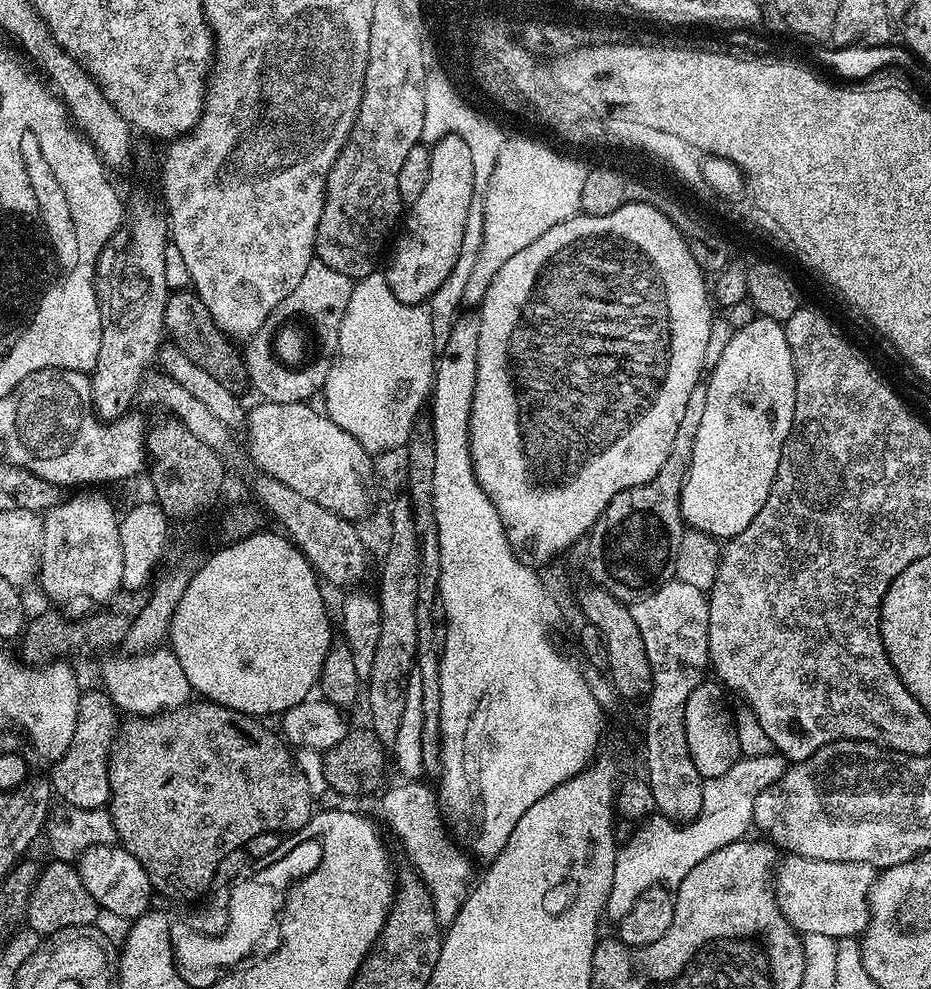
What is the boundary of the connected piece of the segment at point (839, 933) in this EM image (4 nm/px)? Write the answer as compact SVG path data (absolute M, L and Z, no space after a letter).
M788 854L774 873L776 901L801 934L826 934L836 941L856 938L868 929L868 895L877 875L877 868L866 862L826 862Z

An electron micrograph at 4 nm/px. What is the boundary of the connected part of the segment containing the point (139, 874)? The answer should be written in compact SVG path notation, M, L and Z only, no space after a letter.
M103 844L86 850L80 855L78 871L86 890L90 890L90 898L94 898L101 908L122 914L122 918L136 920L143 912L149 911L153 903L154 889L142 862L138 862L138 858L123 846Z

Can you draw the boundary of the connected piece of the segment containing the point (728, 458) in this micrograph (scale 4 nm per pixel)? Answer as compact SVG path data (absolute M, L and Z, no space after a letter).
M757 315L750 326L732 332L729 337L712 368L712 377L706 380L706 411L702 413L698 434L694 434L690 470L680 491L680 514L685 525L720 542L742 534L754 522L754 514L762 510L774 486L784 441L792 429L796 401L796 367L781 321Z

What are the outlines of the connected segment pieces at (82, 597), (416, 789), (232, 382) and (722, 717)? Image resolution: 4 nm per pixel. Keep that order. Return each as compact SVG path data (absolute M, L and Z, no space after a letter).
M92 490L77 491L77 496L61 499L43 513L44 549L38 585L54 603L64 604L63 611L72 618L91 613L94 606L111 600L122 588L120 516L102 493L88 491Z
M406 780L379 795L371 815L384 820L402 842L417 875L427 887L434 906L435 918L446 928L452 924L458 910L465 902L470 891L469 855L457 844L455 839L444 834L442 812L435 791L418 780Z
M173 291L168 297L164 311L164 327L167 335L174 341L176 347L188 355L190 362L202 366L202 370L206 370L210 378L218 378L218 382L222 382L228 388L240 390L243 384L245 387L249 383L248 366L244 362L241 349L236 349L239 347L216 325L202 298L196 295L195 291L187 291Z
M706 678L694 686L694 690L690 690L690 698L686 698L686 746L690 746L690 758L705 780L726 774L726 770L730 770L740 756L736 717L733 709L728 709L723 691L725 689L715 679Z

